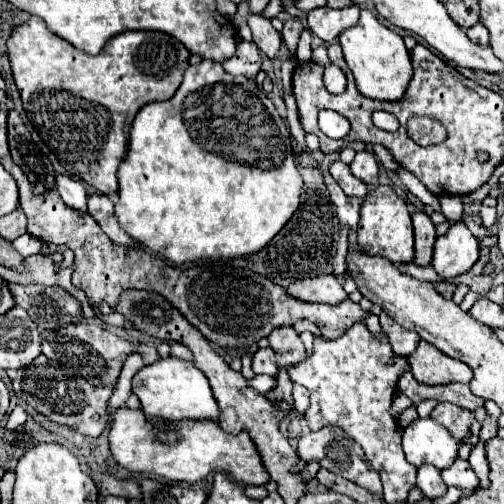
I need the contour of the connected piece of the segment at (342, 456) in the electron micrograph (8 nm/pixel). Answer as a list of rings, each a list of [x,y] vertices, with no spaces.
[[[324,426],[318,432],[308,432],[304,436],[298,438],[298,456],[304,462],[318,462],[320,468],[330,470],[332,474],[338,474],[370,492],[382,494],[382,484],[380,484],[380,476],[376,470],[372,470],[372,466],[368,464],[364,450],[360,448],[360,444],[356,444],[352,438],[346,436],[346,432],[338,426]]]

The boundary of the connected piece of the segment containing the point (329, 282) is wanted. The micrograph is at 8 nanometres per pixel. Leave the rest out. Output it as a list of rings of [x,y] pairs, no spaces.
[[[332,274],[296,280],[286,288],[286,292],[288,292],[288,296],[302,300],[302,302],[326,302],[326,304],[334,304],[334,306],[348,298],[340,280]]]

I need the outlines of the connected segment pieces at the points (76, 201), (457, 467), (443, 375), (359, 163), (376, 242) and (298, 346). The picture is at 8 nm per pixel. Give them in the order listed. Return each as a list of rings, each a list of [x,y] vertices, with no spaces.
[[[56,176],[56,190],[68,208],[78,210],[78,212],[88,210],[88,204],[86,204],[88,194],[78,180],[72,180],[68,176]]]
[[[456,458],[456,462],[452,466],[442,470],[442,480],[446,482],[446,486],[456,486],[464,492],[472,492],[480,486],[470,464],[466,460],[460,460],[460,458]]]
[[[420,340],[418,348],[408,356],[408,364],[416,380],[420,380],[422,384],[470,384],[470,380],[474,378],[468,364],[446,356],[426,340]]]
[[[362,150],[362,152],[356,152],[356,158],[352,160],[350,164],[350,170],[356,178],[364,180],[368,186],[376,184],[378,182],[378,160],[372,152],[368,150]]]
[[[376,186],[370,190],[360,206],[360,226],[358,226],[358,246],[362,252],[378,254],[388,258],[394,264],[410,262],[414,256],[414,236],[412,236],[412,220],[406,208],[406,202],[390,188]]]
[[[278,328],[268,336],[270,348],[276,352],[278,370],[288,370],[294,362],[302,362],[306,358],[306,348],[294,328]]]

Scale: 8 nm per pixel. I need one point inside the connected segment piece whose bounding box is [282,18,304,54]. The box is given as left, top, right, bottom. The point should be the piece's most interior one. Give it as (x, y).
(292, 28)

